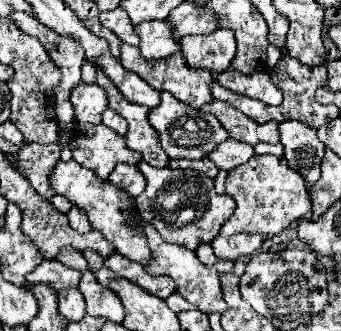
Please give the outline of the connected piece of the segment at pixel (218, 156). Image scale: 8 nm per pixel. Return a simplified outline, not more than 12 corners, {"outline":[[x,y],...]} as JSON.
{"outline":[[228,138],[208,158],[220,170],[248,162],[250,144]]}

